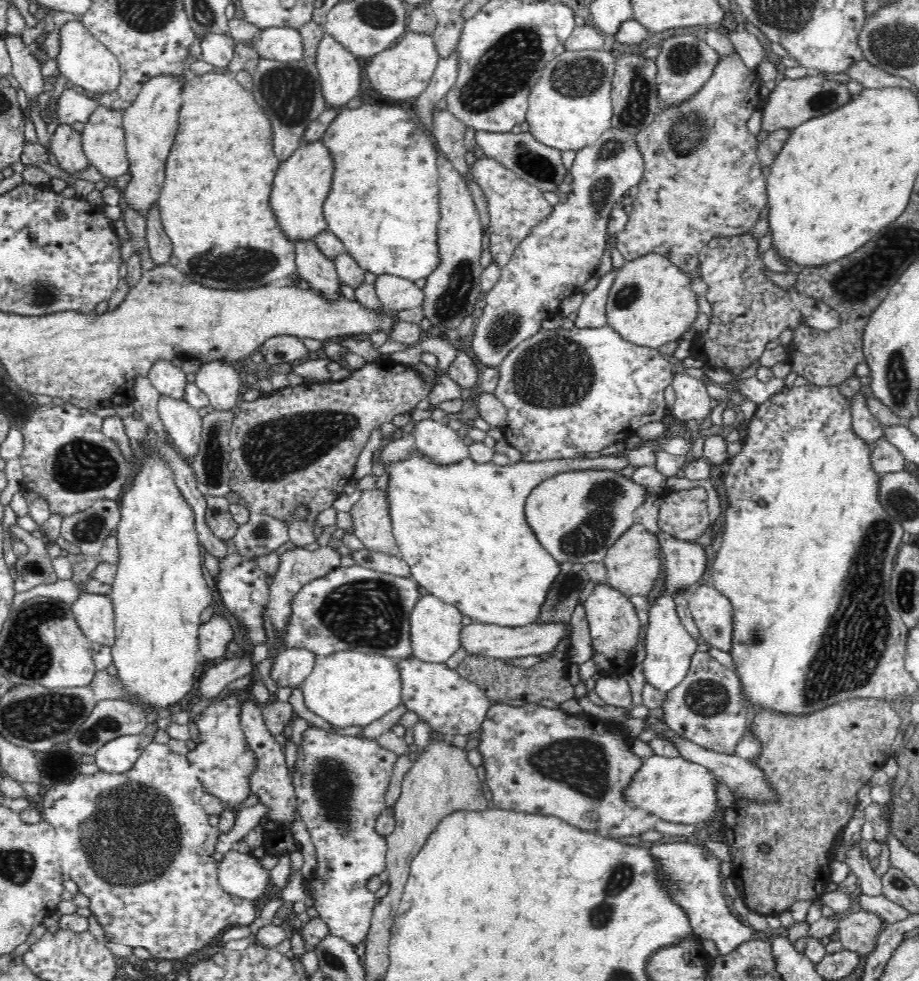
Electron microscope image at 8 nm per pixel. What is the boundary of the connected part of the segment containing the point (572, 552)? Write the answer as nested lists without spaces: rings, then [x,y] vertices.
[[[584,468],[584,470],[570,470],[556,476],[548,477],[533,488],[525,500],[525,520],[532,528],[538,542],[558,562],[572,562],[586,565],[589,562],[600,562],[608,554],[611,544],[633,525],[639,523],[639,518],[634,516],[636,509],[640,508],[650,495],[647,488],[627,477],[620,470],[609,468]]]

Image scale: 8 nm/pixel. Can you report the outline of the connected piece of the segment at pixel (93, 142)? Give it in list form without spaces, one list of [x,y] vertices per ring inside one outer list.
[[[99,105],[81,134],[83,151],[89,164],[96,166],[110,183],[129,172],[122,117],[123,111]]]

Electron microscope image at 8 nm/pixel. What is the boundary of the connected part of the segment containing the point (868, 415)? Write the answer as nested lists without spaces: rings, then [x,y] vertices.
[[[855,393],[851,399],[852,429],[868,445],[872,446],[876,441],[884,438],[885,428],[873,416],[867,404],[867,397]]]

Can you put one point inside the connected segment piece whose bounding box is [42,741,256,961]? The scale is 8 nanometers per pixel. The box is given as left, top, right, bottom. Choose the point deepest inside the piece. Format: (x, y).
(141, 845)

